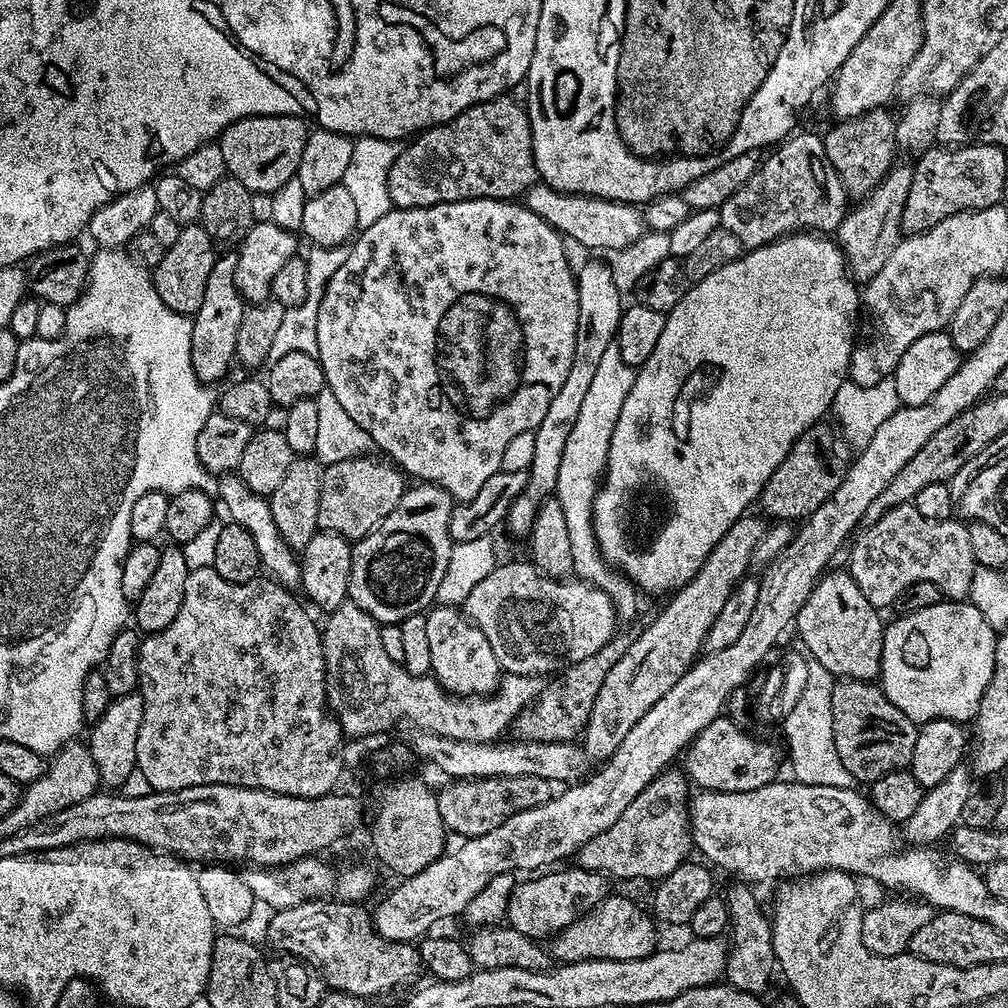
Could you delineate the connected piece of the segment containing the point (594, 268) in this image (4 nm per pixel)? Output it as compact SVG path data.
M592 258L589 259L586 266L582 266L582 270L576 276L576 293L578 294L578 334L574 338L574 358L570 362L570 374L566 374L566 382L562 382L562 390L558 390L558 394L554 394L554 402L550 402L550 406L546 409L546 415L542 417L542 422L534 432L534 462L530 462L528 467L528 481L522 494L518 494L518 498L514 498L506 517L506 528L520 538L527 537L531 532L541 502L549 499L555 493L558 470L562 467L562 450L566 450L566 441L570 439L570 430L574 430L574 418L578 418L578 410L582 407L582 402L586 399L590 386L594 383L594 374L602 362L602 354L606 354L606 349L616 342L618 326L624 313L622 303L620 304L622 293L618 290L618 286L614 286L614 274L605 261L603 264L602 261Z

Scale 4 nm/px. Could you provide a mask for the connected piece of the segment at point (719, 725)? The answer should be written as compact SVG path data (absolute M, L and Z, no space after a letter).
M731 717L714 719L688 745L682 756L685 775L699 789L726 793L748 793L775 781L778 754L768 742L758 742L740 731L741 725Z

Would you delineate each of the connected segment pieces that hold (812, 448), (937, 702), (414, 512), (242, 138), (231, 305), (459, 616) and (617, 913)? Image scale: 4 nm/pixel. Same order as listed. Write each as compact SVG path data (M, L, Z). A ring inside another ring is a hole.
M827 423L813 424L794 442L790 454L770 474L766 486L760 492L758 508L765 517L776 522L800 522L811 516L834 490L844 481L848 473L850 452L839 431L827 428Z
M941 602L901 615L900 620L889 623L884 630L882 658L878 683L883 688L886 698L906 718L922 725L928 720L971 721L980 709L986 686L994 672L994 650L996 649L997 629L982 618L982 614L971 602Z
M416 482L405 487L402 498L394 510L373 532L352 544L352 565L348 600L366 614L376 619L377 624L399 624L401 620L433 607L442 574L446 574L446 562L450 562L450 550L454 543L450 534L450 514L454 503L452 495L436 484Z
M247 116L235 120L218 137L228 175L252 193L276 192L295 177L309 131L309 125L298 116Z
M232 250L217 255L214 270L206 278L206 294L202 294L202 306L191 317L192 337L190 338L190 358L192 369L201 382L220 380L228 372L228 367L236 360L238 346L238 326L244 317L246 301L236 285L236 255Z
M450 604L433 607L426 615L426 635L430 645L431 675L436 677L445 692L458 696L482 696L500 687L502 669L498 658L494 658L494 650L490 650L490 642L486 642L486 634L482 634L482 630L478 630L459 607Z
M609 894L596 908L579 916L570 926L556 933L550 940L550 956L560 964L573 964L583 960L621 960L646 958L657 951L656 928L658 924L647 911L644 912L628 896Z

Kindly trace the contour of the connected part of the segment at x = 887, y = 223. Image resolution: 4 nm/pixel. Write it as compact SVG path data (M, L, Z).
M897 163L878 182L878 186L868 196L859 201L860 204L849 207L845 211L842 222L835 230L834 239L844 252L844 260L852 279L857 282L867 282L886 266L890 254L900 245L902 239L902 210L906 206L906 197L910 194L912 168L909 165Z

